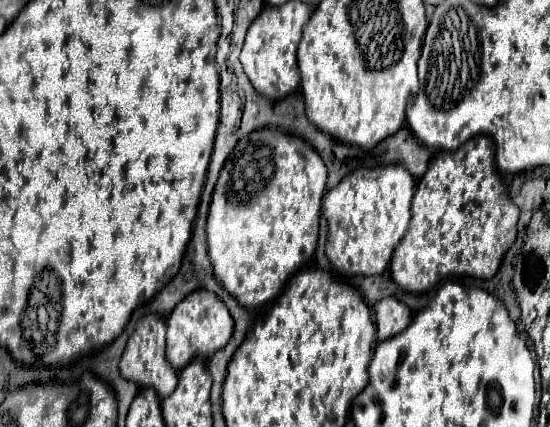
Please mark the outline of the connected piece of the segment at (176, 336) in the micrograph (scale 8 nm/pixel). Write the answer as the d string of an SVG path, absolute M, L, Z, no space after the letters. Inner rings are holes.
M196 289L182 303L178 303L174 307L170 317L166 319L166 325L168 325L166 359L170 361L170 365L174 369L182 369L184 365L188 365L188 361L192 357L208 359L208 357L212 357L212 353L222 349L232 335L234 321L218 295L214 295L206 289Z

